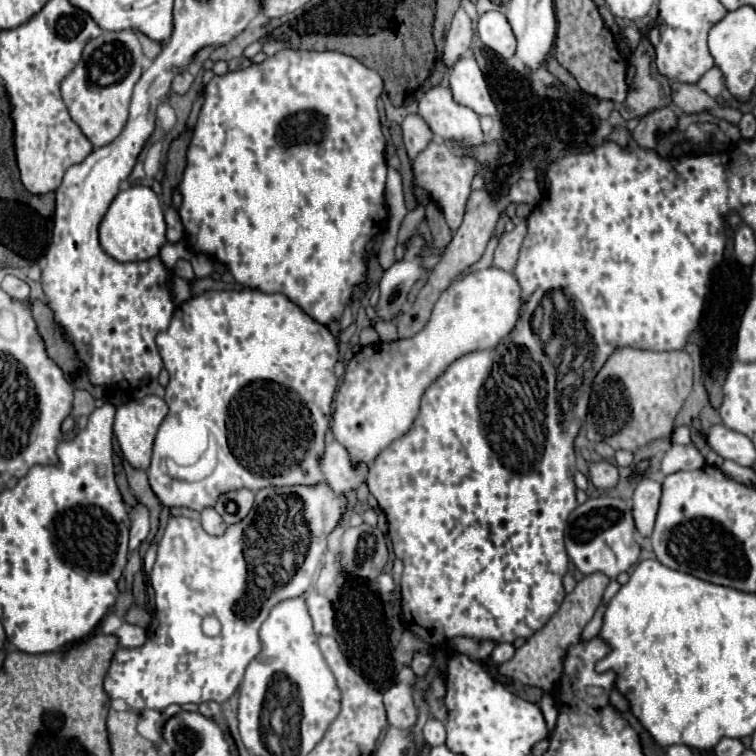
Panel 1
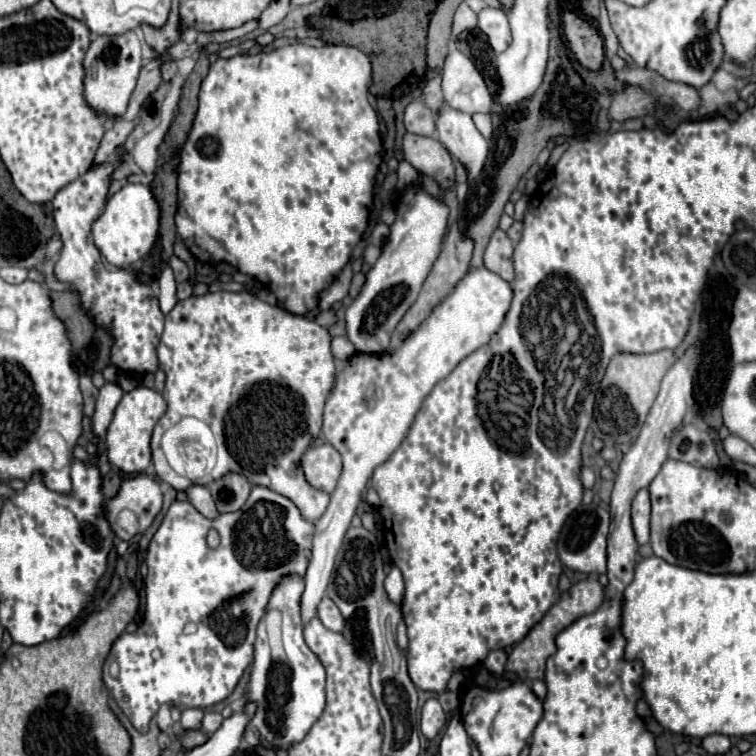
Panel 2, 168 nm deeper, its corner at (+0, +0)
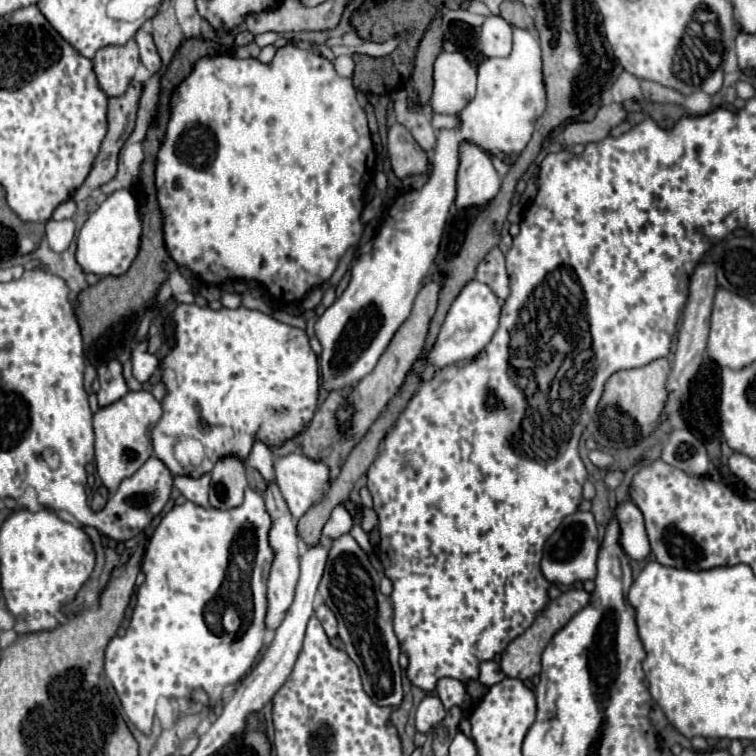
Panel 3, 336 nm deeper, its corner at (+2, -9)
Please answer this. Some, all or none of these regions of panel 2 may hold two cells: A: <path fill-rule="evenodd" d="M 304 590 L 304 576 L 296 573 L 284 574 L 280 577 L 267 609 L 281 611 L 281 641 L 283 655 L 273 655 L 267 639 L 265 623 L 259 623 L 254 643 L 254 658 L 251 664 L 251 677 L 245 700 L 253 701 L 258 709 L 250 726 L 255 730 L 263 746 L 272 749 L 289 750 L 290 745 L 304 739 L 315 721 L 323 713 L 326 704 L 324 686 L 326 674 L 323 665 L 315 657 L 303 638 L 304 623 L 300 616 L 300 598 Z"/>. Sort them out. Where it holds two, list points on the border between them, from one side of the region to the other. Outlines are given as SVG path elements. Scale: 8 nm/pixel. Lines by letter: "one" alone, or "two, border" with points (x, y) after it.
A: one

